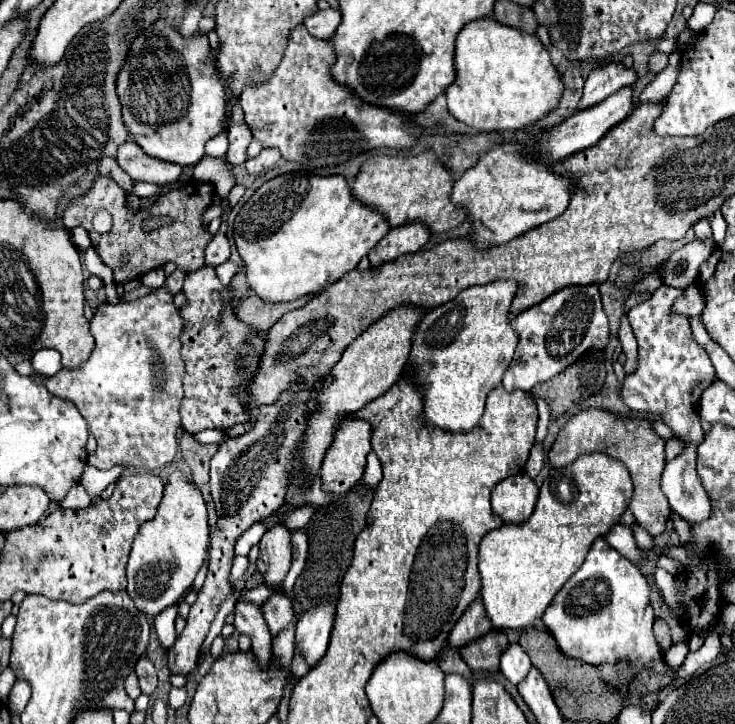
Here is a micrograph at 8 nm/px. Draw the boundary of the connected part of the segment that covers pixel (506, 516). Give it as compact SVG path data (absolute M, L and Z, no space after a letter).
M511 476L493 488L491 508L505 522L527 522L535 510L539 488L527 476Z

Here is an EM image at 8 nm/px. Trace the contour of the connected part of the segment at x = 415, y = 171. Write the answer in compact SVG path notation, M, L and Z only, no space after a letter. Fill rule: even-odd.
M421 154L411 158L375 156L361 166L351 186L351 192L361 204L381 212L389 222L389 228L421 222L431 234L439 234L439 230L441 232L453 230L467 216L465 208L451 204L449 200L451 186L453 186L453 174L445 170L443 164L439 164L439 160L433 154ZM439 212L441 212L441 224L439 224Z

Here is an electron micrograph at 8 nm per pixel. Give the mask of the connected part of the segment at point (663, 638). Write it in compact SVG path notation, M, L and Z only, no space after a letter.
M657 618L657 630L655 630L655 636L657 636L657 642L661 646L661 650L665 652L669 646L671 646L671 630L667 626L665 620Z

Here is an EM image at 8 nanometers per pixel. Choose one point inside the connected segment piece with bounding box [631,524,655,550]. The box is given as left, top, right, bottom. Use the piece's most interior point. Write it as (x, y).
(643, 539)

